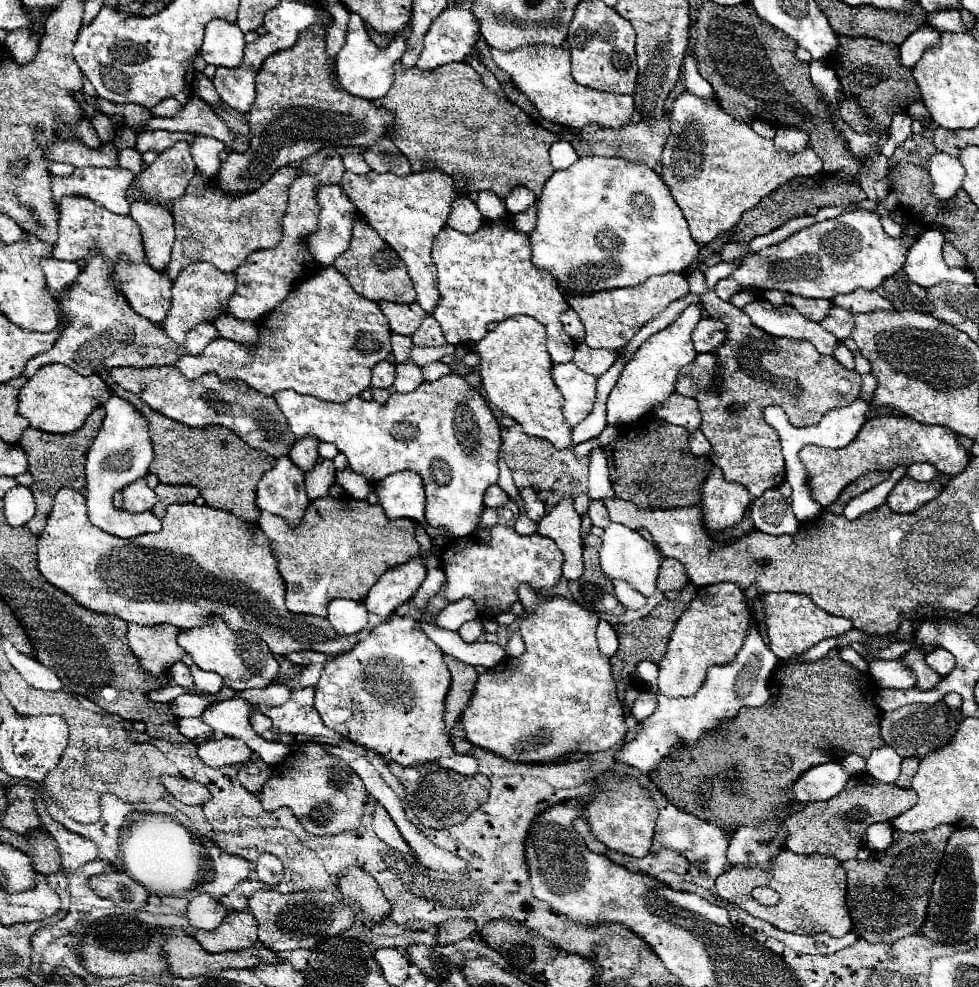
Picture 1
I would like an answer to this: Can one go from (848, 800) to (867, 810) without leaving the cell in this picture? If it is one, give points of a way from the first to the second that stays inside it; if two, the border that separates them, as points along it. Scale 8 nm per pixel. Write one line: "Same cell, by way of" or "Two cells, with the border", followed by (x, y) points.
Same cell, by way of (865, 799)

